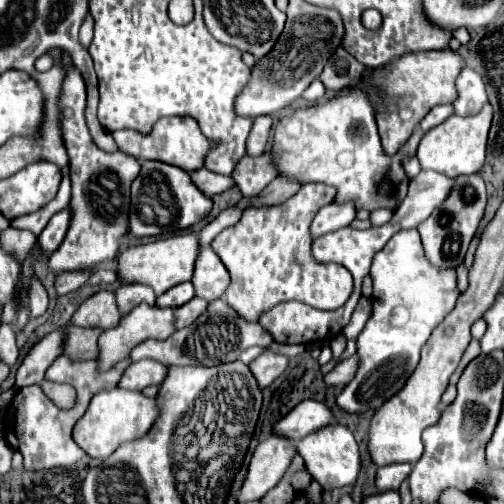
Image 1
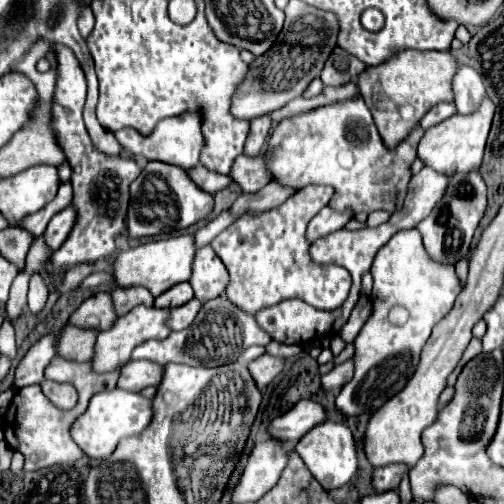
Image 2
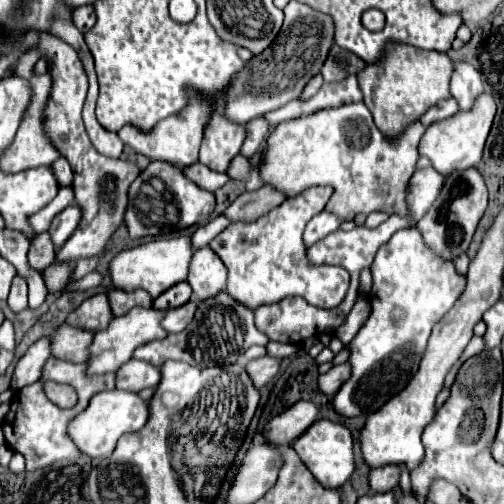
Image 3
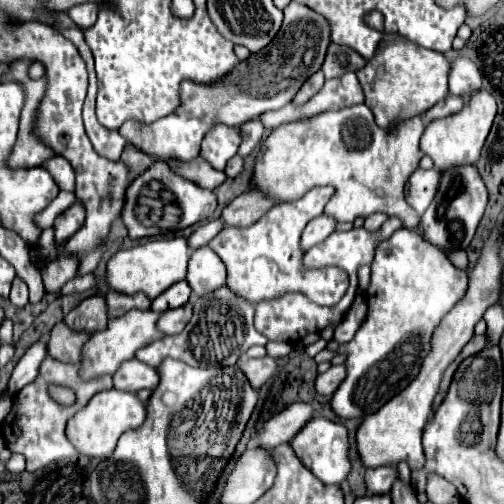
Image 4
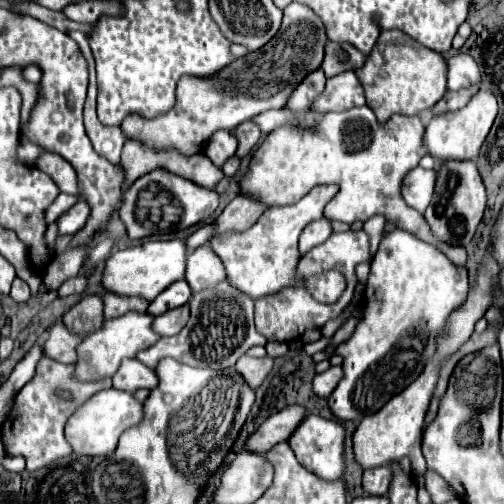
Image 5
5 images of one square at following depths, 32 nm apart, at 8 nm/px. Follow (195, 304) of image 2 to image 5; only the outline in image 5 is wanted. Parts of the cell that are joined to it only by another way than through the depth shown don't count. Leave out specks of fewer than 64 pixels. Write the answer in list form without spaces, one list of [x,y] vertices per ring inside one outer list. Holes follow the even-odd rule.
[[[188,304],[176,308],[176,310],[168,310],[168,312],[154,318],[152,330],[160,336],[176,336],[184,328],[184,324],[188,322],[188,316],[190,316]]]

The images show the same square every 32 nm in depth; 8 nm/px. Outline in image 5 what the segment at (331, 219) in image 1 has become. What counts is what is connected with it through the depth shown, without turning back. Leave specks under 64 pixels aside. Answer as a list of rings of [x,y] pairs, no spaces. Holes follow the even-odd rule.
[[[320,218],[320,220],[308,224],[308,226],[302,230],[302,234],[300,234],[300,244],[298,244],[300,254],[304,256],[304,254],[306,254],[308,250],[312,250],[314,246],[322,244],[330,234],[332,234],[332,228],[330,228],[328,218]]]

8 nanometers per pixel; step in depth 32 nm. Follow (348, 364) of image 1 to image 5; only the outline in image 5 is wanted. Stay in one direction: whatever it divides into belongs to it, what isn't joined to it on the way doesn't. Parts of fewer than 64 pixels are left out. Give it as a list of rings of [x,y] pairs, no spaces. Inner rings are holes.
[[[332,366],[322,374],[316,374],[312,380],[312,390],[318,398],[328,398],[332,394],[332,390],[336,388],[336,384],[342,378],[342,368],[340,366]]]

